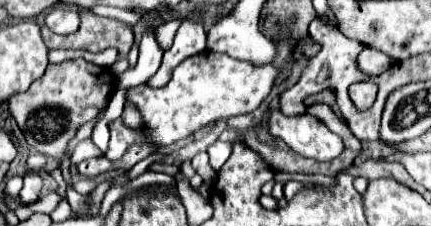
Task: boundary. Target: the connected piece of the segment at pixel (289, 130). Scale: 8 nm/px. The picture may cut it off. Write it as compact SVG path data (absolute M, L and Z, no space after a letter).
M275 108L269 112L267 124L269 134L275 140L283 140L299 156L313 158L317 162L331 162L343 152L343 140L311 114L285 116Z

